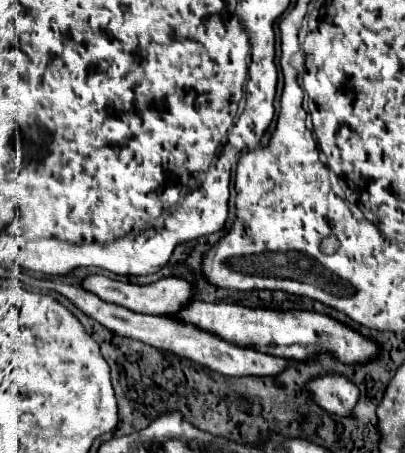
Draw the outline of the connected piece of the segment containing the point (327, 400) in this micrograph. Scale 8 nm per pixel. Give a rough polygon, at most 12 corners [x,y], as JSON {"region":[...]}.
{"region":[[344,376],[308,382],[316,404],[352,416],[358,388]]}

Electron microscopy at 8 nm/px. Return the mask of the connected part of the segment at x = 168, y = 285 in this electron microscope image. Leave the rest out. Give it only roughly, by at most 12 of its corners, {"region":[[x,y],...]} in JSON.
{"region":[[88,276],[84,290],[142,314],[176,314],[192,302],[182,276],[130,284]]}

